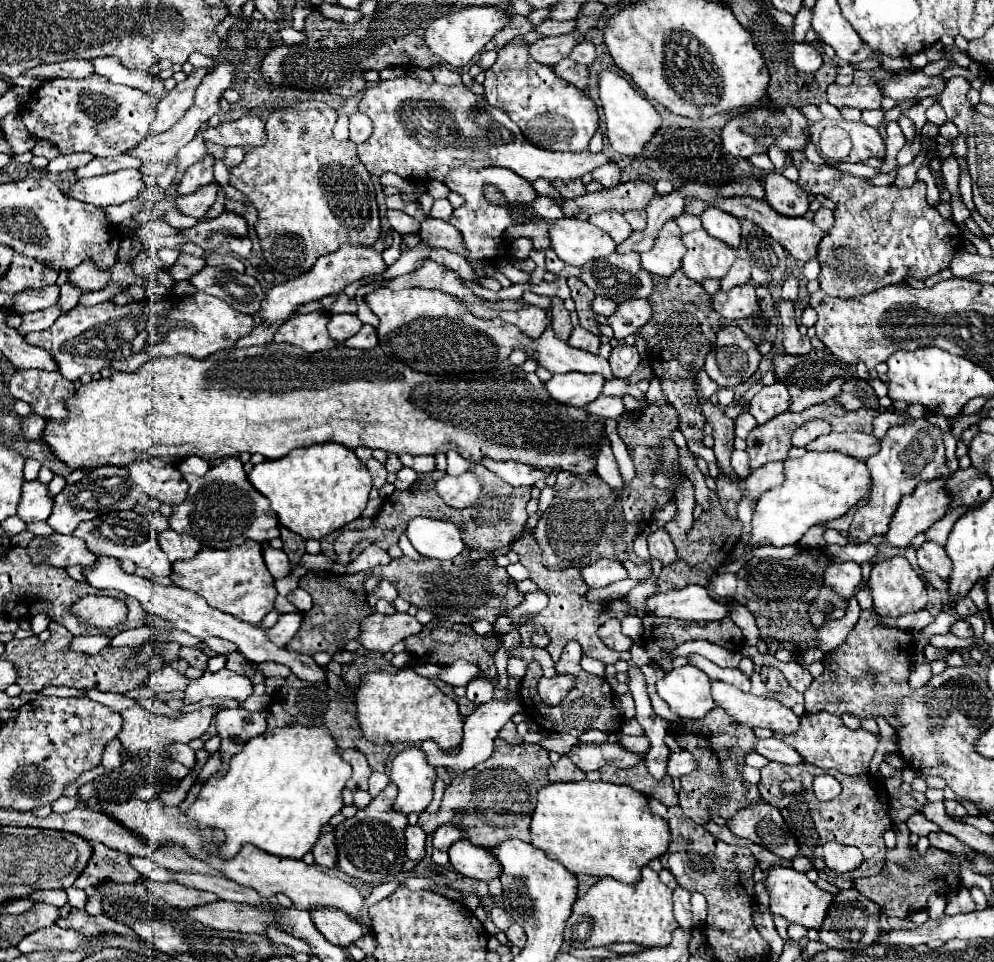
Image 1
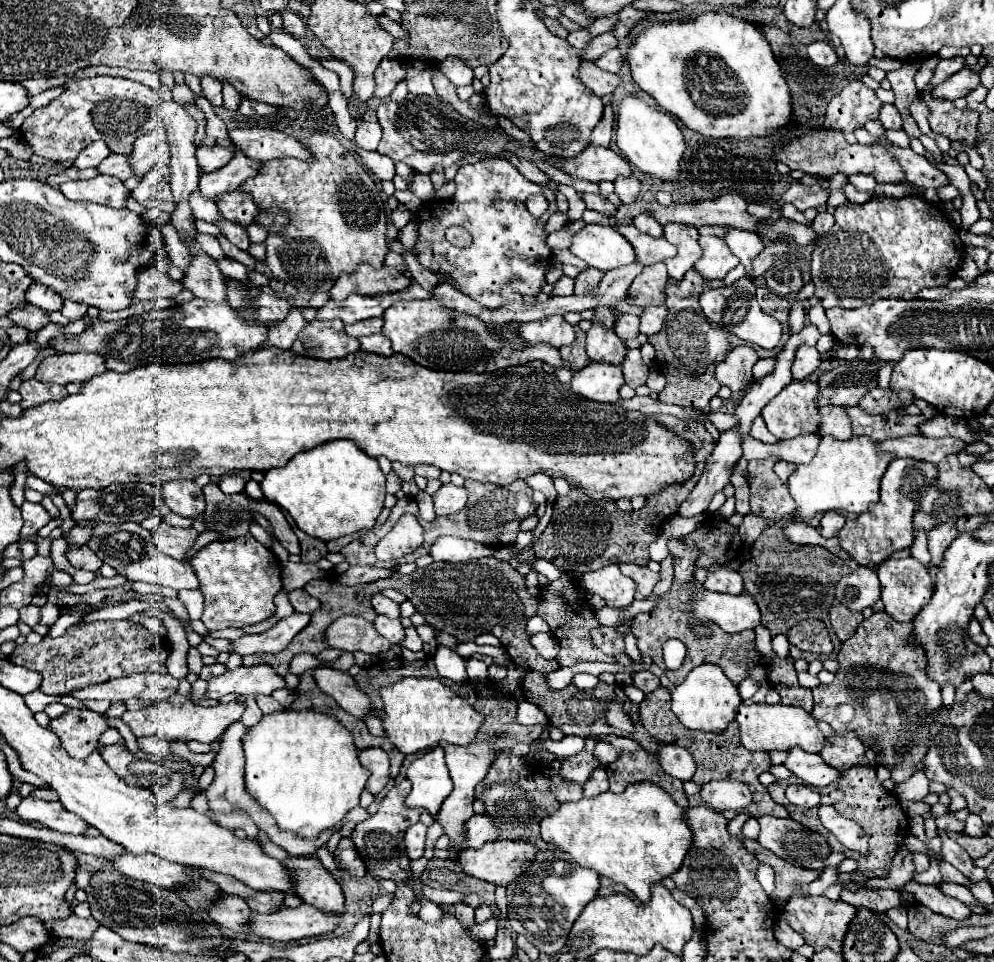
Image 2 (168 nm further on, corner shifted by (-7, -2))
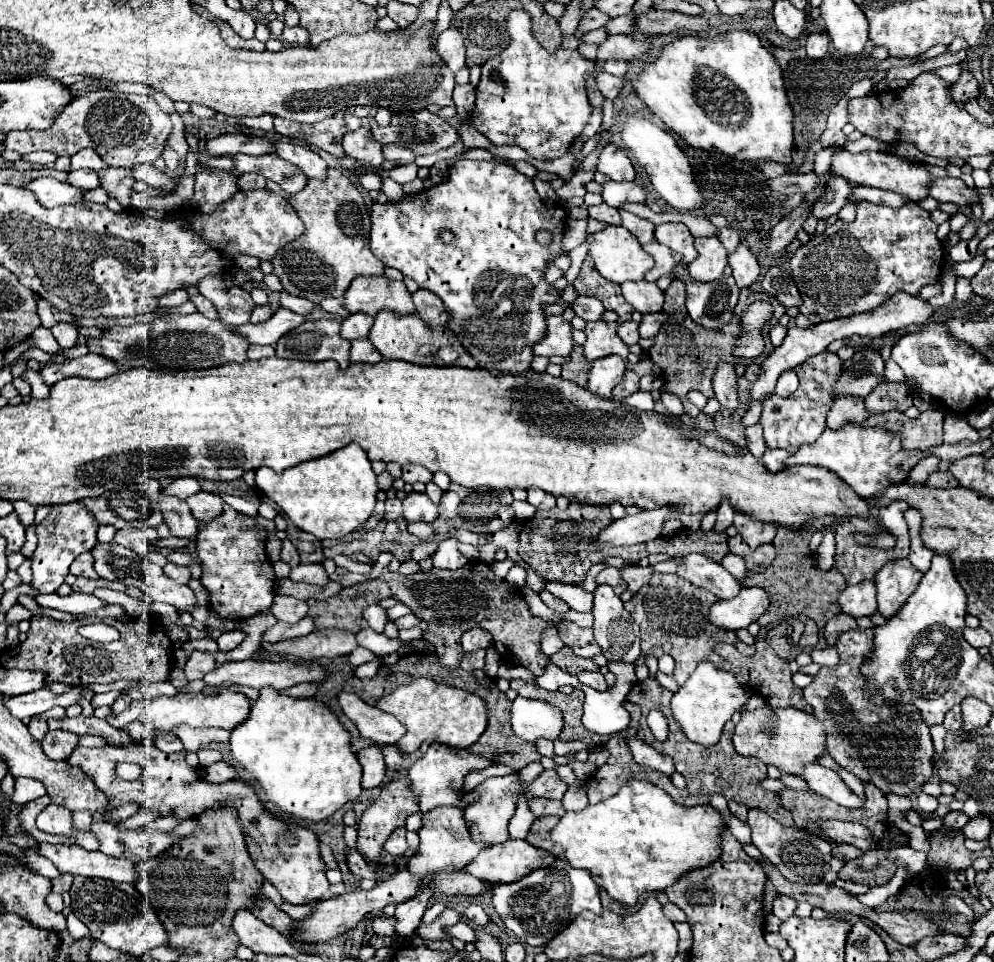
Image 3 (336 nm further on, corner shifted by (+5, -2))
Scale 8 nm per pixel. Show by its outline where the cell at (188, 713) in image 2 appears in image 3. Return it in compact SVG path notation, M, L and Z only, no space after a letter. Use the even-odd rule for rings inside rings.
M198 691L198 693L178 693L174 697L156 697L138 719L150 729L156 729L160 733L170 733L178 725L190 725L196 729L204 729L204 727L234 729L246 719L248 711L250 711L250 701L242 693L222 691L220 695L204 695Z

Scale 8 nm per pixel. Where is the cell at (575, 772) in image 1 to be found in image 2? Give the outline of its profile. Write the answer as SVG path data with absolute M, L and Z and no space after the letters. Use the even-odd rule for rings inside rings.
M558 775L552 777L550 789L560 803L570 803L570 801L580 801L582 799L582 787L580 785L568 785L566 781L560 781Z

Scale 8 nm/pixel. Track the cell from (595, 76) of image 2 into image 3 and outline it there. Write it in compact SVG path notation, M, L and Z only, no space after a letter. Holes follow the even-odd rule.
M596 73L596 87L598 87L598 91L606 97L606 99L614 99L616 95L618 95L618 91L620 91L620 87L622 87L622 79L620 77L614 77L614 75L610 75L610 73Z

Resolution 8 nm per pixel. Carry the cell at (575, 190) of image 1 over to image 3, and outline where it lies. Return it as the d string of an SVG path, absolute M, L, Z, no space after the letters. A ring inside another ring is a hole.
M606 203L588 207L588 213L590 213L590 217L594 217L598 221L604 221L608 225L620 225L620 213L618 213L618 209L616 207L610 207Z

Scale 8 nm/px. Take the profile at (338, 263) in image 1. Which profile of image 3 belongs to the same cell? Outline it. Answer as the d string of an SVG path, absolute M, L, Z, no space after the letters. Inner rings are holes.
M382 275L356 277L344 293L344 307L350 313L366 315L376 315L380 309L390 309L398 315L416 311L406 285Z

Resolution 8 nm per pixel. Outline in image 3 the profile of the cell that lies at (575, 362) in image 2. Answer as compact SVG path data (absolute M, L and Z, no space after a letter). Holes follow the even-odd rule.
M574 347L568 361L562 365L562 377L568 379L568 381L574 381L578 383L580 387L586 385L586 371L590 369L590 361L584 359L584 353L582 353L582 347Z

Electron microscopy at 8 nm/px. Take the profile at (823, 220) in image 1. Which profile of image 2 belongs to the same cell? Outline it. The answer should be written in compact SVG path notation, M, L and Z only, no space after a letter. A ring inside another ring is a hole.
M824 211L824 213L818 213L818 217L816 217L814 223L812 223L812 229L816 229L818 235L824 235L824 233L830 231L832 225L834 225L834 217Z

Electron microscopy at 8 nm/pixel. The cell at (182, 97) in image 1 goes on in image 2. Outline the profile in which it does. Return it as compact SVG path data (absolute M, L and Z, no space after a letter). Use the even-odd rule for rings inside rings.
M160 127L158 131L152 131L148 135L142 135L136 141L134 153L128 159L132 175L136 179L142 179L156 165L168 165L168 161L170 161L170 151L168 151L164 127Z

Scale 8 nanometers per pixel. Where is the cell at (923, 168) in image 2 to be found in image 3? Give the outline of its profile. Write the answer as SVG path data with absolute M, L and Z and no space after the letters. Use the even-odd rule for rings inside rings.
M934 177L932 185L928 185L928 193L936 201L952 201L956 205L978 203L978 193L968 189L962 179L954 179L954 177L944 177L944 179Z

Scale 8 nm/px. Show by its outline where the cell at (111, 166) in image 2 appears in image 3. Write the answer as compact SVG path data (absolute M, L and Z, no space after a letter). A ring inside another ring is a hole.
M80 169L80 171L70 171L70 175L68 175L68 183L70 185L76 185L76 187L80 187L80 189L96 189L98 185L100 185L100 181L98 181L100 177L98 177L98 173L94 171L94 169Z

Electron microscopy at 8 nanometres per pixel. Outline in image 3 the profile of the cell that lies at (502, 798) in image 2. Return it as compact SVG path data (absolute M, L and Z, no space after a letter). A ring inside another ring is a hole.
M536 817L534 819L534 825L530 827L530 831L528 831L528 837L526 837L526 841L530 843L530 845L534 845L534 847L540 847L540 849L544 849L544 851L548 851L550 855L554 855L554 857L562 857L562 847L560 845L554 845L552 841L550 841L550 837L548 837L548 833L550 833L550 829L554 827L558 823L558 819L556 817Z

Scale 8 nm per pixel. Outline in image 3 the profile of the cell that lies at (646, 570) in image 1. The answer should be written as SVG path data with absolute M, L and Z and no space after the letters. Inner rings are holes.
M606 567L604 571L600 571L600 575L596 577L596 583L610 585L614 589L614 593L618 593L618 595L622 595L628 587L628 585L624 585L624 579L620 577L620 569L616 569L616 567Z

